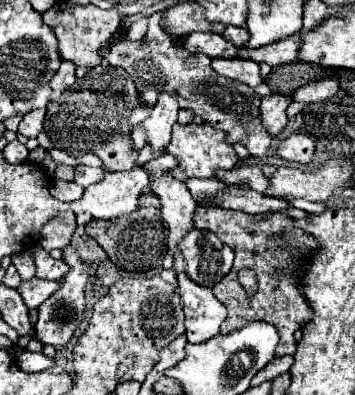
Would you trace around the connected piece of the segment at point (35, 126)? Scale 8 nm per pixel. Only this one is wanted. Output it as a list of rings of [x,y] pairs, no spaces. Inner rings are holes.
[[[44,109],[30,111],[26,117],[22,117],[18,133],[26,135],[26,137],[36,137],[42,131],[42,121],[44,121]]]

